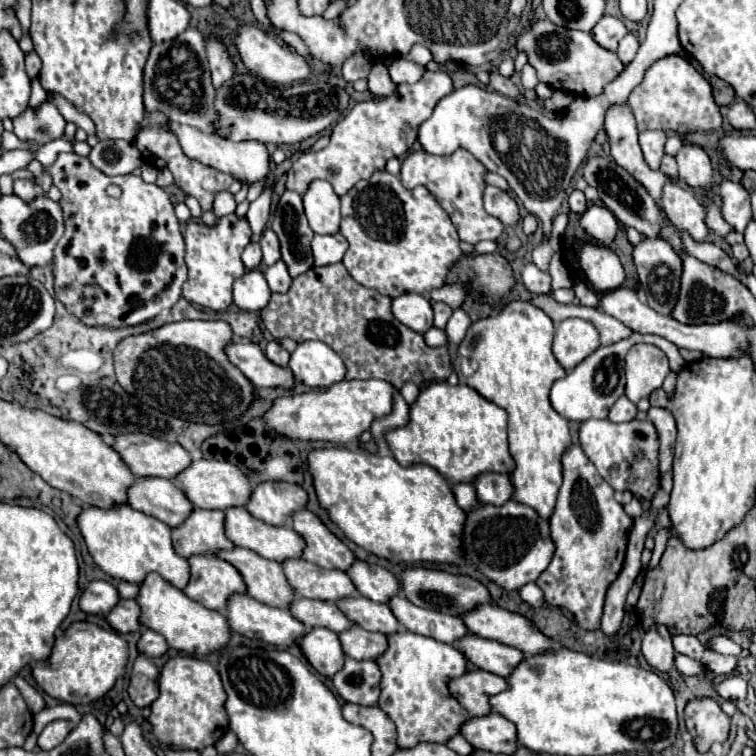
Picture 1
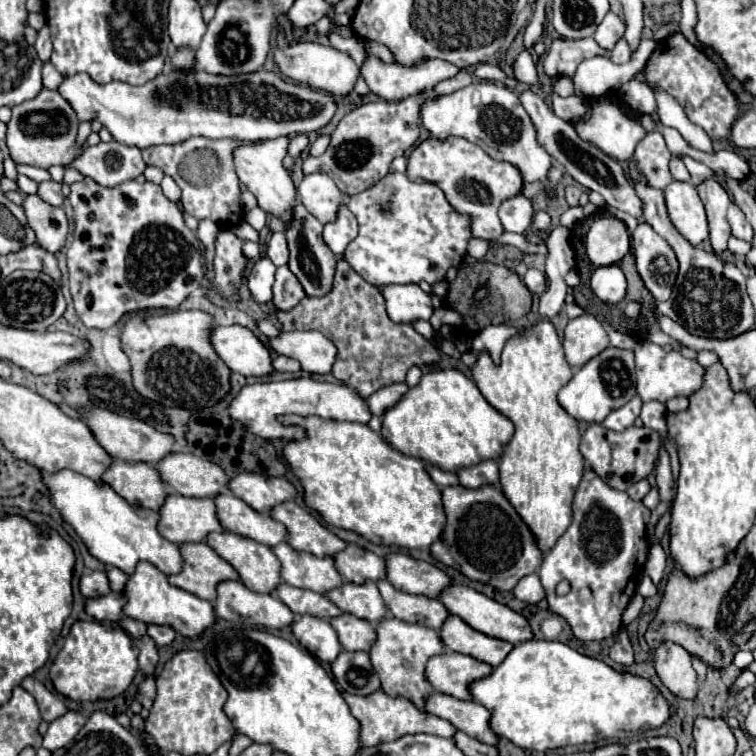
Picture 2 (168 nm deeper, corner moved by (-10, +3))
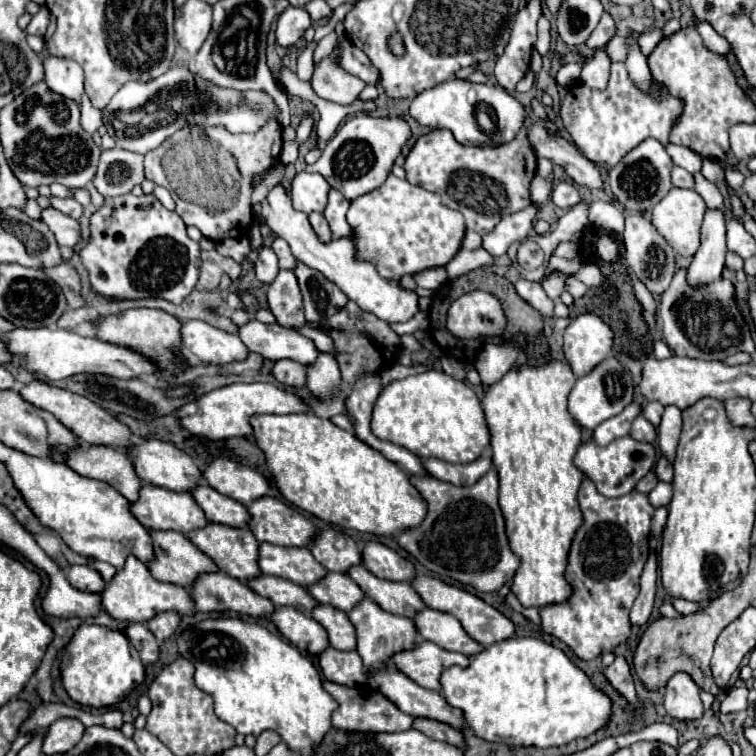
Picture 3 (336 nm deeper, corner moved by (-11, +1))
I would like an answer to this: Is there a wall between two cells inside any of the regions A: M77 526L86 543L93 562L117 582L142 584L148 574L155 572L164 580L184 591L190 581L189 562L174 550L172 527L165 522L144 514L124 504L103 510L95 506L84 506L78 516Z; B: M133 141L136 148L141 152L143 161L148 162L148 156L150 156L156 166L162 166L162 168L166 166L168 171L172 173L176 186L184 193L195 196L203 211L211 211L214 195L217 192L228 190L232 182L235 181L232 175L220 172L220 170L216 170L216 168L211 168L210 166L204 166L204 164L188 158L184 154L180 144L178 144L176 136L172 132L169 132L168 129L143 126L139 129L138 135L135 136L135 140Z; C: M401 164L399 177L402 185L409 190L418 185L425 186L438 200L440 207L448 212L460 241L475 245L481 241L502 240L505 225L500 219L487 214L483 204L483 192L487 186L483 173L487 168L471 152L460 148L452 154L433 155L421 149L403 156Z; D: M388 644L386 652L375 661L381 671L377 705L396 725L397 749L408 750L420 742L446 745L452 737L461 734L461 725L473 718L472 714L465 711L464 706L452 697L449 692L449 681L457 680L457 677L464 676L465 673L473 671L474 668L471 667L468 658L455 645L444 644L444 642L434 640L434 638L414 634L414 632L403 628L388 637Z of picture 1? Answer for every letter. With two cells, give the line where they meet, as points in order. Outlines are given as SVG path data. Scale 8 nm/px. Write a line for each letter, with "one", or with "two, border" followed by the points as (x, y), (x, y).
A: one
B: one
C: one
D: one

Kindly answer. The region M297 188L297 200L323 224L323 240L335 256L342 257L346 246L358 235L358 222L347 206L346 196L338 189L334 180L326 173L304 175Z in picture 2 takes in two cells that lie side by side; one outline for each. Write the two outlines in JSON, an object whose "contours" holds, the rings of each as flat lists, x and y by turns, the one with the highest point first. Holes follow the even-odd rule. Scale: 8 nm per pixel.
{"contours":[[[326,173,304,175,297,188,297,200,322,224,334,221,346,196]],[[346,200,338,206,334,221,323,224,323,240,335,256,342,257,346,246,358,235,358,222]]]}

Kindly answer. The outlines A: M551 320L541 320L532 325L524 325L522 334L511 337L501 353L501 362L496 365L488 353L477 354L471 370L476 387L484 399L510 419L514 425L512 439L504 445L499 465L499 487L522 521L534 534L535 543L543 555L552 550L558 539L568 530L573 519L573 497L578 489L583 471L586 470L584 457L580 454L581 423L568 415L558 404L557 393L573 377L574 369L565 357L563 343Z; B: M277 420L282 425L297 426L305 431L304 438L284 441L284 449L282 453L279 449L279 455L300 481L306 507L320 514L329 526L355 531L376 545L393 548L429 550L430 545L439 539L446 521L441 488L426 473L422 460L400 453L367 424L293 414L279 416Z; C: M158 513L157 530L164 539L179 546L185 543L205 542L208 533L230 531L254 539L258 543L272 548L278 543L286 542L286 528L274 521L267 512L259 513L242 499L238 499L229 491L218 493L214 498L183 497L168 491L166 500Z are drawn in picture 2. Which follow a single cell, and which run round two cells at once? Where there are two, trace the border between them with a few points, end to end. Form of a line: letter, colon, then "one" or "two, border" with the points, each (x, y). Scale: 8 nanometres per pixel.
A: one
B: one
C: two, border (213, 498), (217, 520), (224, 529)

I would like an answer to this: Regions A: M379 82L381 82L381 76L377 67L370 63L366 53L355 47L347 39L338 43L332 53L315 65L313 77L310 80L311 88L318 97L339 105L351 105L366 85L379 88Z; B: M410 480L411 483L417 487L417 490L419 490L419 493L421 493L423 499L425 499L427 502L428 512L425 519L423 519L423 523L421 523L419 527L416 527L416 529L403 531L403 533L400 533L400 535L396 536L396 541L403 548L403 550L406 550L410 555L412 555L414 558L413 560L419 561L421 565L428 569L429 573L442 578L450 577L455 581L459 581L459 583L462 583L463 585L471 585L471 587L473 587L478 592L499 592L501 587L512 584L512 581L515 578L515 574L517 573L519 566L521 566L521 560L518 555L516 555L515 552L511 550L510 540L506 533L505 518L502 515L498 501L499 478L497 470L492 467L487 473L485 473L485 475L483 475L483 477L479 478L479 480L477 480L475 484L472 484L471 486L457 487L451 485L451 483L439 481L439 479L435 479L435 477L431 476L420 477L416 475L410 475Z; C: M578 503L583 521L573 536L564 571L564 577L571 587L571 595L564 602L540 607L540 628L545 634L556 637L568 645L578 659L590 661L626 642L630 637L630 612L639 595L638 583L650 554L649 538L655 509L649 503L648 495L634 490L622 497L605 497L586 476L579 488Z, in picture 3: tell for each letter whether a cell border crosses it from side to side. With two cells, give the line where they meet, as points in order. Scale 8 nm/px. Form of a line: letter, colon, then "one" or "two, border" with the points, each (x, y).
A: two, border (341, 43), (340, 64), (366, 84)
B: one
C: one

